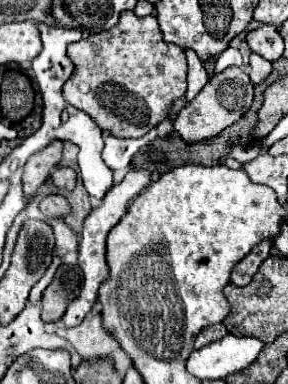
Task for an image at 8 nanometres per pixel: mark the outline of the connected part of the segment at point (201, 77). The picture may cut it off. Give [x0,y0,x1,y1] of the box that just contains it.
[185,50,209,102]

